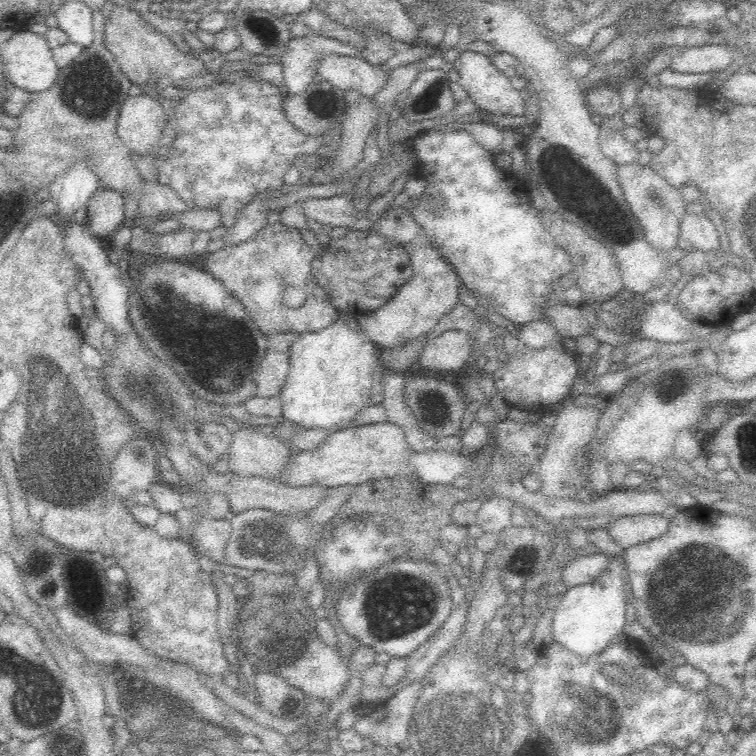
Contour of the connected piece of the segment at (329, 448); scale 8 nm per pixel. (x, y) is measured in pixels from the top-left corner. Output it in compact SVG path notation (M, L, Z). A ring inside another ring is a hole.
M388 421L334 430L318 448L299 451L300 454L290 458L288 468L278 476L278 481L290 486L324 484L328 489L336 489L344 485L354 487L380 478L410 476L414 474L414 469L408 463L410 447L405 432L401 426Z

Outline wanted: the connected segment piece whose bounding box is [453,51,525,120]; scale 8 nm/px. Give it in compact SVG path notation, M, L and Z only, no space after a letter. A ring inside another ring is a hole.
M461 51L456 62L454 62L453 69L458 71L460 75L458 84L468 93L468 99L475 104L477 110L524 120L525 100L522 100L519 90L512 88L510 76L500 73L492 65L489 56L484 56L478 52Z

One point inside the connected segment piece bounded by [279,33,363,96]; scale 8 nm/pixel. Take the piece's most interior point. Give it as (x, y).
(302, 58)

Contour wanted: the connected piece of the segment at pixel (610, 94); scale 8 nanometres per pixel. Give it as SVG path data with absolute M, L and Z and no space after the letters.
M600 85L586 91L586 102L588 110L593 117L600 119L610 119L622 114L628 108L621 106L621 96L618 94L618 87L611 85Z

